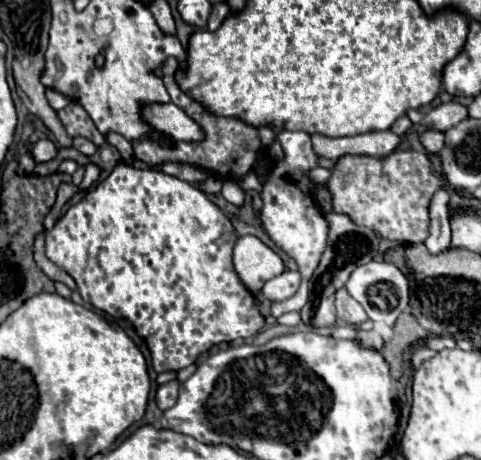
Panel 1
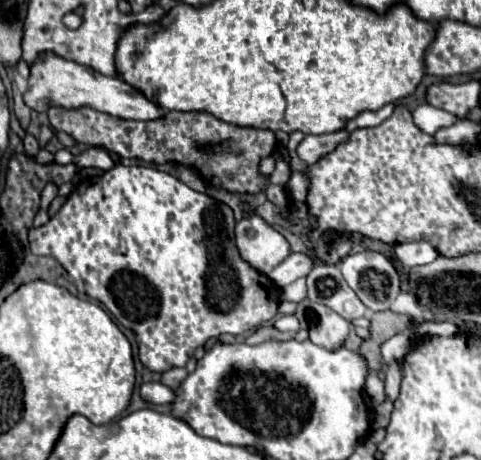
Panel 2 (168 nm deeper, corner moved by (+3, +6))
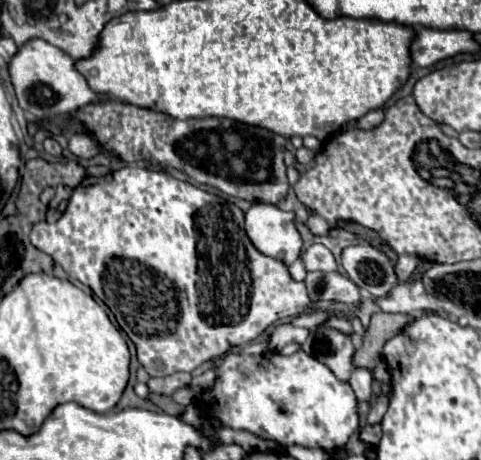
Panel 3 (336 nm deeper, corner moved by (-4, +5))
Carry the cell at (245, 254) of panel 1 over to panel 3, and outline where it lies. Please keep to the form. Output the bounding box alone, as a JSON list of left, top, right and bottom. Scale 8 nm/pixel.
[246,201,302,263]

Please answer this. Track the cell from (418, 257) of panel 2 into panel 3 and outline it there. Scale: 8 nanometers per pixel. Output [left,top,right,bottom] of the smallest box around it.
[396,255,418,283]

